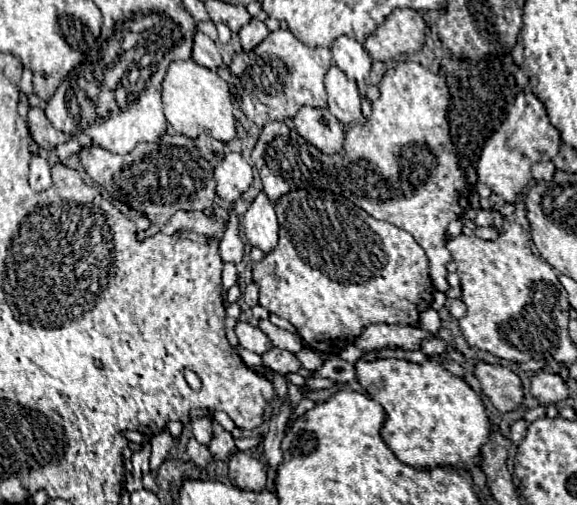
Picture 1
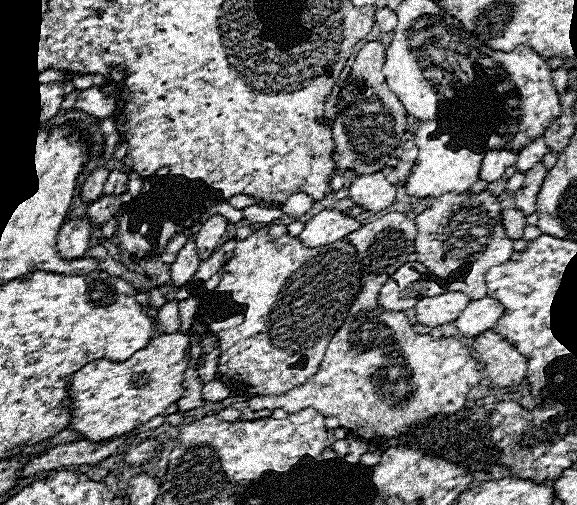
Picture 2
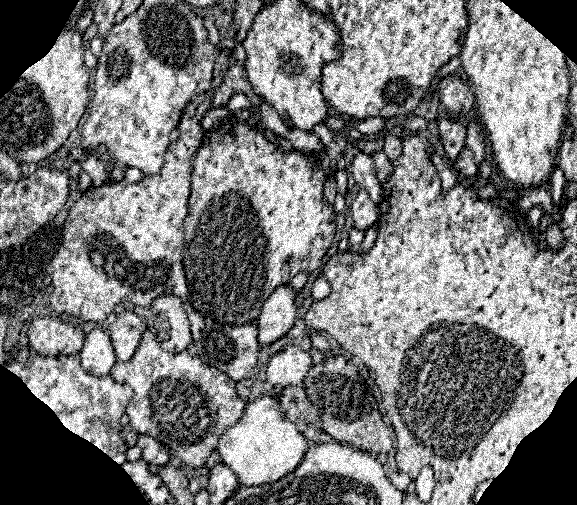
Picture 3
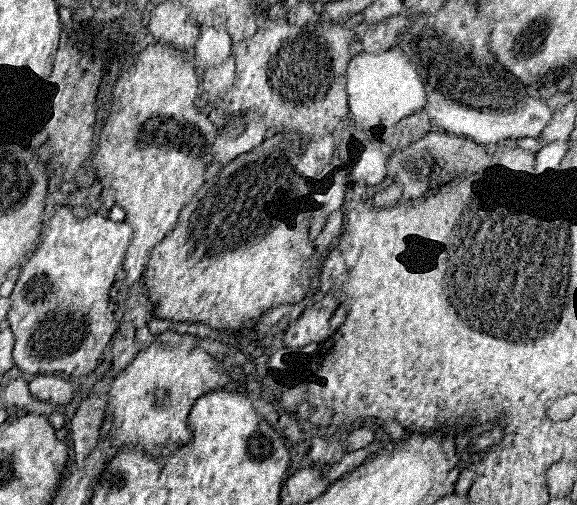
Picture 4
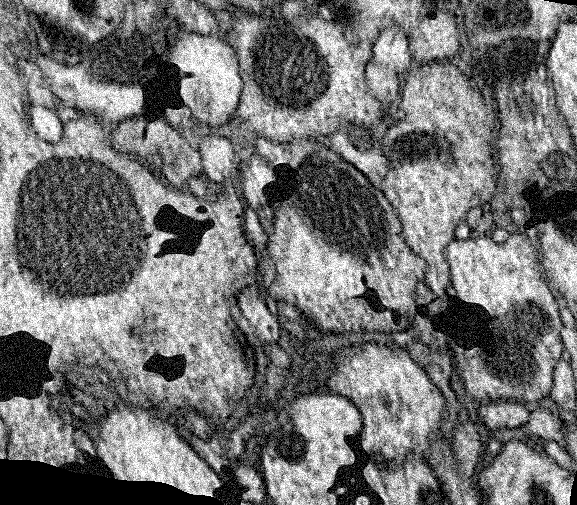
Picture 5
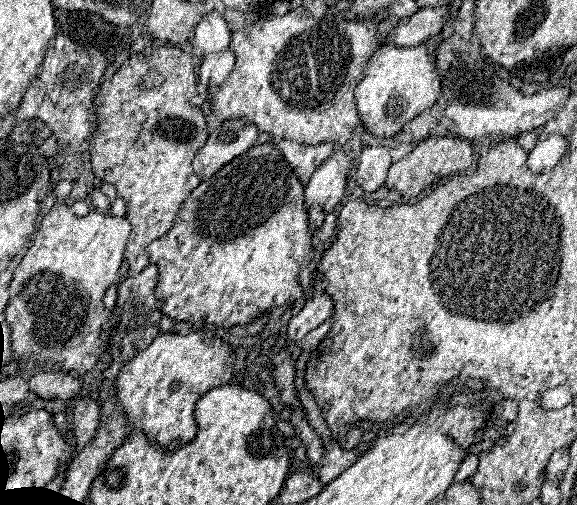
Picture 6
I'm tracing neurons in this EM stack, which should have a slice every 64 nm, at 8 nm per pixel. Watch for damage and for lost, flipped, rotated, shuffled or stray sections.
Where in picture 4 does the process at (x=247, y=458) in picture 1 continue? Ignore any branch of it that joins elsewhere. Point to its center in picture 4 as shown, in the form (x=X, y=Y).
(x=308, y=484)

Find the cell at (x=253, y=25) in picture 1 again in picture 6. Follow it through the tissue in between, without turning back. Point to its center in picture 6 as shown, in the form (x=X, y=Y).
(x=313, y=4)

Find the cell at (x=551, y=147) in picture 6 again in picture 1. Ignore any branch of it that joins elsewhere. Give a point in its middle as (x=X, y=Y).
(x=40, y=175)

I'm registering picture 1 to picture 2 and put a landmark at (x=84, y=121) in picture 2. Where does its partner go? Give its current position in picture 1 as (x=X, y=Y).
(x=157, y=467)

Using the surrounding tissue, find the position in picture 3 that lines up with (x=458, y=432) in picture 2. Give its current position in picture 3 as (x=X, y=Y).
(x=35, y=257)

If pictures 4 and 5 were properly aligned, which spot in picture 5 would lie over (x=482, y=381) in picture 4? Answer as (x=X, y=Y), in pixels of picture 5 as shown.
(x=88, y=344)

